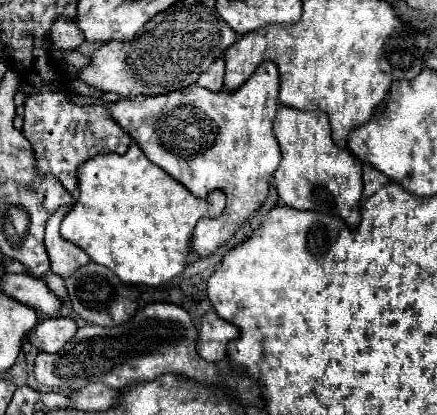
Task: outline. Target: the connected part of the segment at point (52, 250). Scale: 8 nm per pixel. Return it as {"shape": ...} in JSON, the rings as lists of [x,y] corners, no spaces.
{"shape":[[[70,208],[56,210],[46,224],[46,250],[48,250],[50,262],[52,262],[52,272],[56,272],[58,276],[68,276],[74,270],[78,270],[80,266],[90,262],[88,254],[84,250],[80,250],[80,246],[64,240],[58,232],[60,222],[68,214],[68,210]]]}

